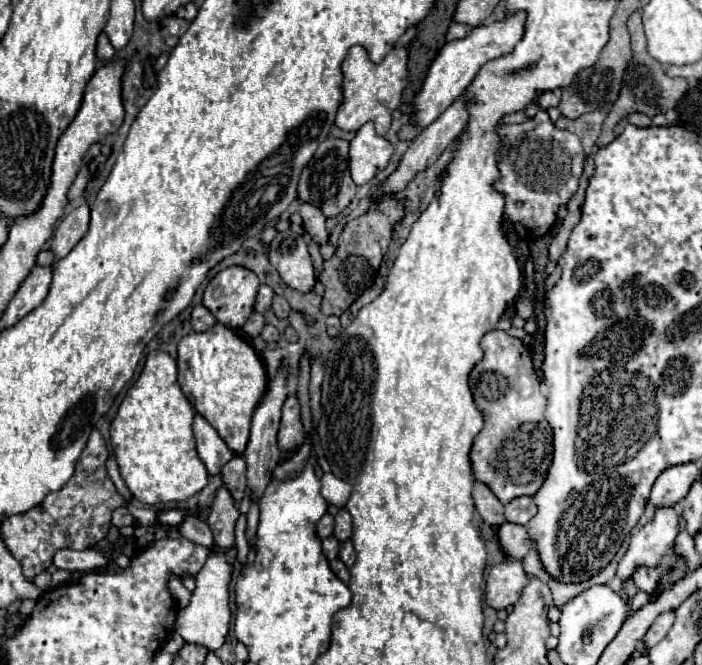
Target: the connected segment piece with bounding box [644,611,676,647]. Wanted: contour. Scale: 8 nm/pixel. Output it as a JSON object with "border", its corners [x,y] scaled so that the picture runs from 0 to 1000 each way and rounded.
{"border":[[[960,919],[940,922],[940,925],[934,928],[934,934],[929,937],[929,943],[923,946],[923,952],[917,955],[917,970],[920,970],[920,973],[929,973],[929,970],[934,970],[940,961],[946,961],[949,952],[957,946],[960,931],[963,931],[963,922],[960,922]]]}

